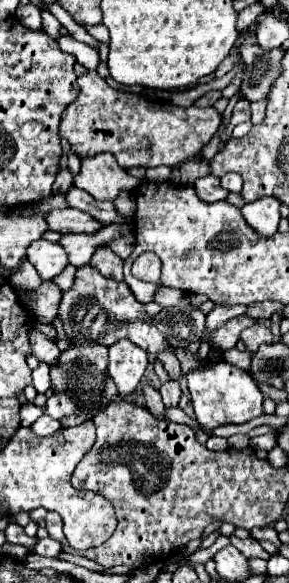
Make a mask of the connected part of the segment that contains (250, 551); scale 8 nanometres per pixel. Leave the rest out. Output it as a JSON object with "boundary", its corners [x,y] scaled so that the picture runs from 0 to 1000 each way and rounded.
{"boundary":[[[803,918],[799,933],[851,954],[851,957],[879,955],[913,961],[927,961],[934,957],[934,952],[910,943],[896,930],[875,923],[827,925]]]}

